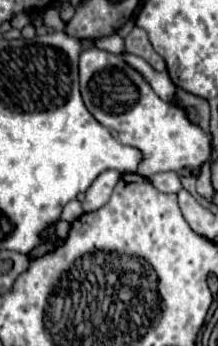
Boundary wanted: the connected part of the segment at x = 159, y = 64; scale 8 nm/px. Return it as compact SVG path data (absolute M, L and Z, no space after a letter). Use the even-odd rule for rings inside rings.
M134 26L134 30L124 38L124 48L126 48L126 52L136 54L136 56L144 58L146 62L150 62L154 70L158 70L158 72L166 70L166 62L156 54L156 50L152 48L152 44L148 40L148 34L142 28Z

